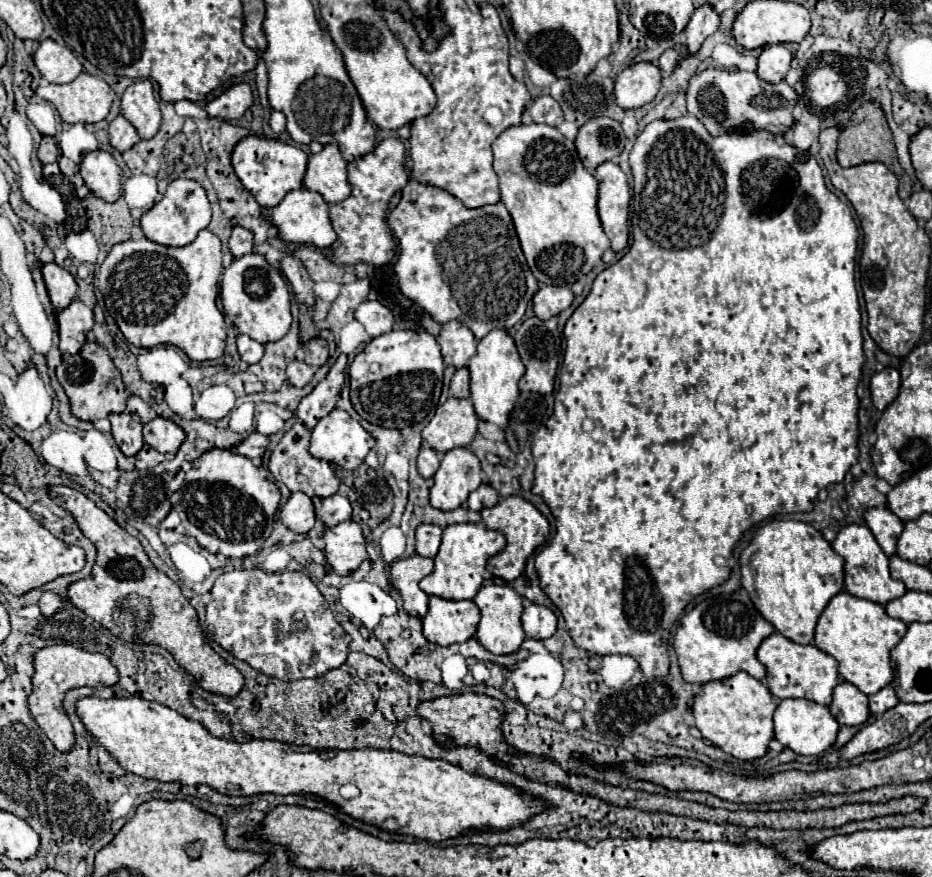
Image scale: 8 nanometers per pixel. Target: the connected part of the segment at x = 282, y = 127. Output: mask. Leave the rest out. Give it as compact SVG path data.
M276 110L270 112L270 128L272 128L276 134L286 132L286 118L284 118L282 112L276 112Z

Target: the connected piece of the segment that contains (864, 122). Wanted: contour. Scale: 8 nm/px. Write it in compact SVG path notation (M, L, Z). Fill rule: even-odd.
M864 102L848 120L848 126L842 130L840 138L838 138L838 164L848 168L848 166L856 166L856 164L864 164L864 162L882 162L886 164L886 168L898 178L900 186L900 198L908 200L912 194L912 180L910 176L904 172L904 168L900 168L898 158L896 158L896 148L894 148L894 138L892 132L888 128L888 122L884 118L884 112L878 104L874 102Z

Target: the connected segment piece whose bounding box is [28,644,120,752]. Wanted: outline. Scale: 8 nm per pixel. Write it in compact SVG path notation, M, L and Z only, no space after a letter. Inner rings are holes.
M68 644L48 646L48 648L38 650L34 656L34 668L36 668L34 680L32 680L34 688L28 698L30 712L34 714L38 726L48 734L48 738L54 742L54 746L60 752L72 752L72 748L76 746L76 738L74 738L72 722L68 720L68 714L62 706L66 692L80 686L114 686L120 680L118 668L104 654L78 650Z

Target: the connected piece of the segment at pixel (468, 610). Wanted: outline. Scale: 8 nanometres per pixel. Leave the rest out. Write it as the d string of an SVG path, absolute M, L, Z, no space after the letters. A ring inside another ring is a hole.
M430 596L424 620L424 638L438 646L470 640L476 634L480 610L472 600L444 600Z

